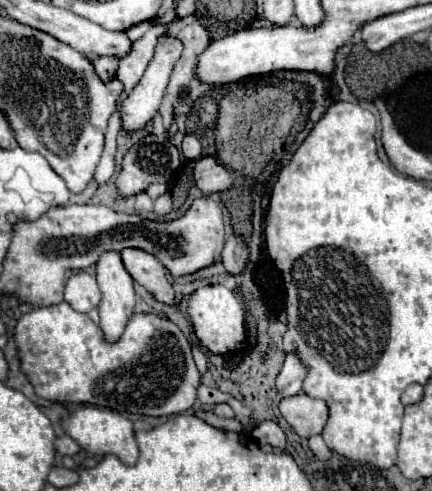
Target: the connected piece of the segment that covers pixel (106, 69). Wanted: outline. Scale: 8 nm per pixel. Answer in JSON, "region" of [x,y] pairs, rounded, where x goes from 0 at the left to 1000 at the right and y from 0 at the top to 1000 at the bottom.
{"region":[[[220,116],[220,120],[211,120],[211,128],[234,165],[257,165],[271,149],[275,122],[266,116]]]}

